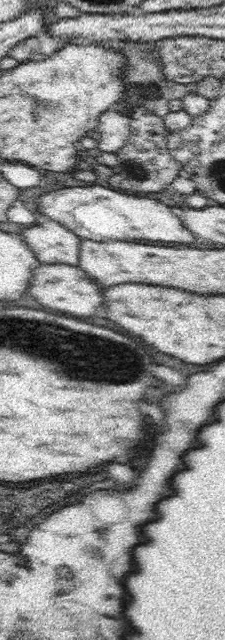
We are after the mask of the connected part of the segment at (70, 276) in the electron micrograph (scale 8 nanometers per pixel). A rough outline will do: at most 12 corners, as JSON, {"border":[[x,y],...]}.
{"border":[[39,264],[30,292],[46,308],[92,316],[100,286],[79,266]]}

